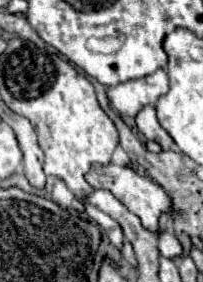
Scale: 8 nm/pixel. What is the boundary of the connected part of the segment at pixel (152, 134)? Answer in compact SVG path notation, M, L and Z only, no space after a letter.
M151 105L143 107L143 109L139 111L139 115L135 117L135 121L137 121L139 131L141 131L147 139L157 141L157 143L161 145L163 151L173 149L175 143L173 143L171 135L169 135L169 133L159 125L159 121L157 121L157 117L155 117L155 107L151 107Z

